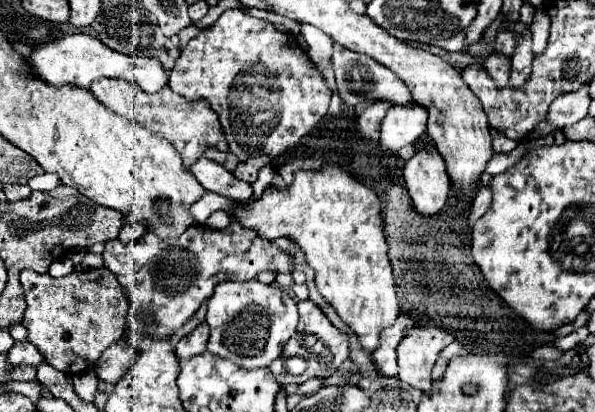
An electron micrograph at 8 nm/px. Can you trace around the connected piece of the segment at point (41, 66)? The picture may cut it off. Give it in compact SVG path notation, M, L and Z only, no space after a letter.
M68 35L64 39L58 39L54 43L46 43L36 47L36 51L28 57L28 63L40 79L44 79L50 85L78 85L78 87L90 87L92 81L102 77L122 77L128 79L134 85L140 85L146 93L156 93L164 87L168 87L168 73L164 71L160 59L156 57L132 57L118 51L112 51L106 47L100 39L90 35Z

